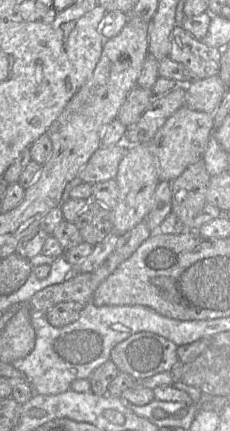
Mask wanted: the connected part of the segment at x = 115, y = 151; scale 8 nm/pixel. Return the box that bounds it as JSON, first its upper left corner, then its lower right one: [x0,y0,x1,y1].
[77,145,127,184]

